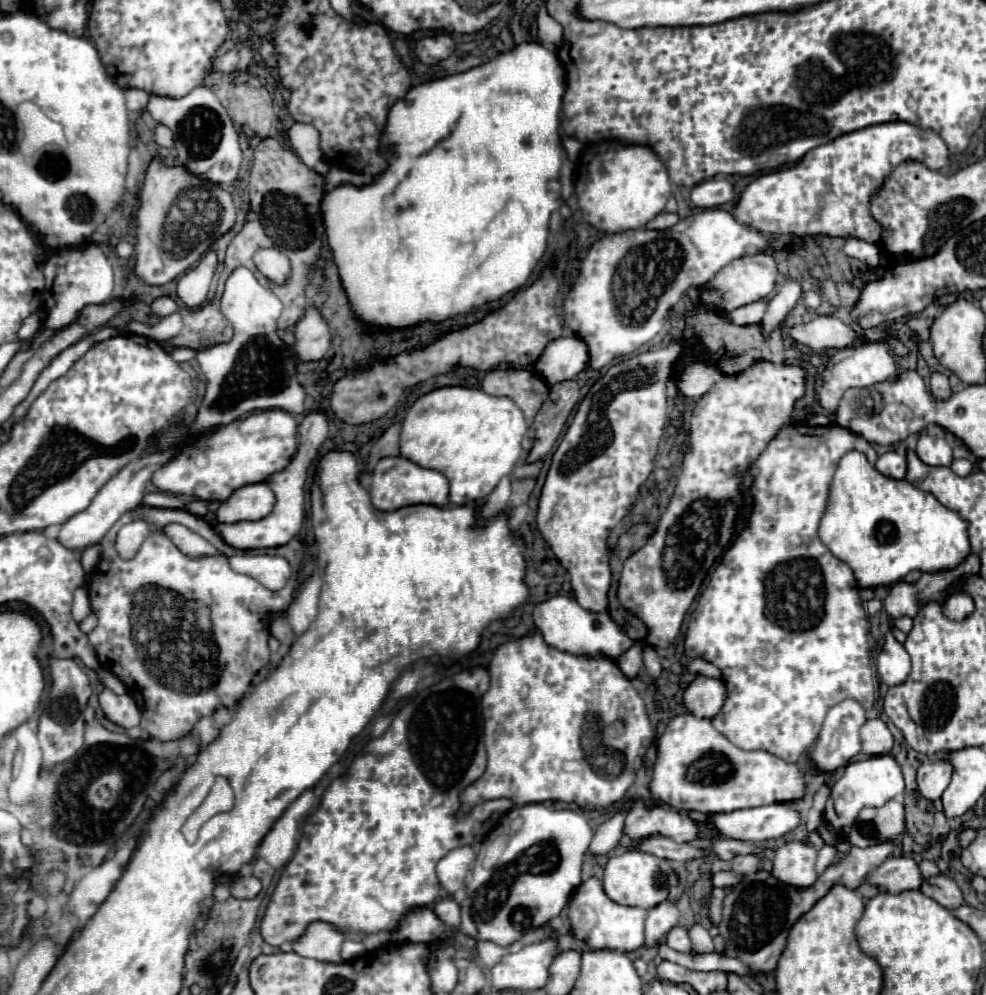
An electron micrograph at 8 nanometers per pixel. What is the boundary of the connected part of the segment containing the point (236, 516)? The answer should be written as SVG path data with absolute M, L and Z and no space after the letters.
M248 484L238 488L226 502L218 506L216 520L232 524L240 520L262 520L274 506L274 492L264 484Z

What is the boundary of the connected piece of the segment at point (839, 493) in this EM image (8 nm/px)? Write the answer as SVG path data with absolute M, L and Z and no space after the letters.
M858 450L846 452L836 466L830 484L828 506L820 520L818 538L828 546L828 550L838 560L846 562L854 570L860 588L874 588L880 584L898 582L912 570L920 572L948 570L970 554L968 524L956 512L944 508L930 492L922 492L906 480L886 478L874 468L874 464L868 462L866 454Z

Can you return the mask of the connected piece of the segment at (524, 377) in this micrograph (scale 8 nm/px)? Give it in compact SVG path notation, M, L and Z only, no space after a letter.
M516 368L492 370L484 376L482 390L492 396L510 398L524 412L530 426L530 438L532 438L534 416L548 394L548 386L544 390L544 384L540 378L536 378L530 370L516 370Z

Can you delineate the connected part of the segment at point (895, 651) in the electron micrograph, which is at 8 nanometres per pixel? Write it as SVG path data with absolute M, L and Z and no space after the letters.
M888 636L882 644L878 658L876 658L878 676L886 686L898 686L902 684L910 674L910 656L906 654L906 648L894 638Z

